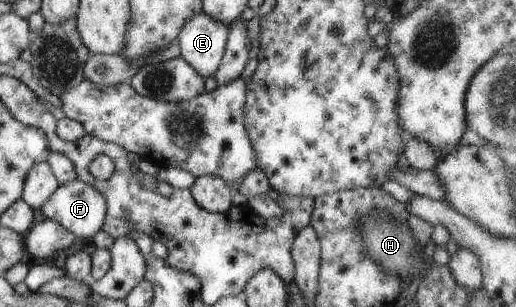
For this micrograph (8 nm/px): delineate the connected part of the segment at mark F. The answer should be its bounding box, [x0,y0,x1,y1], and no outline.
[39,179,106,242]

